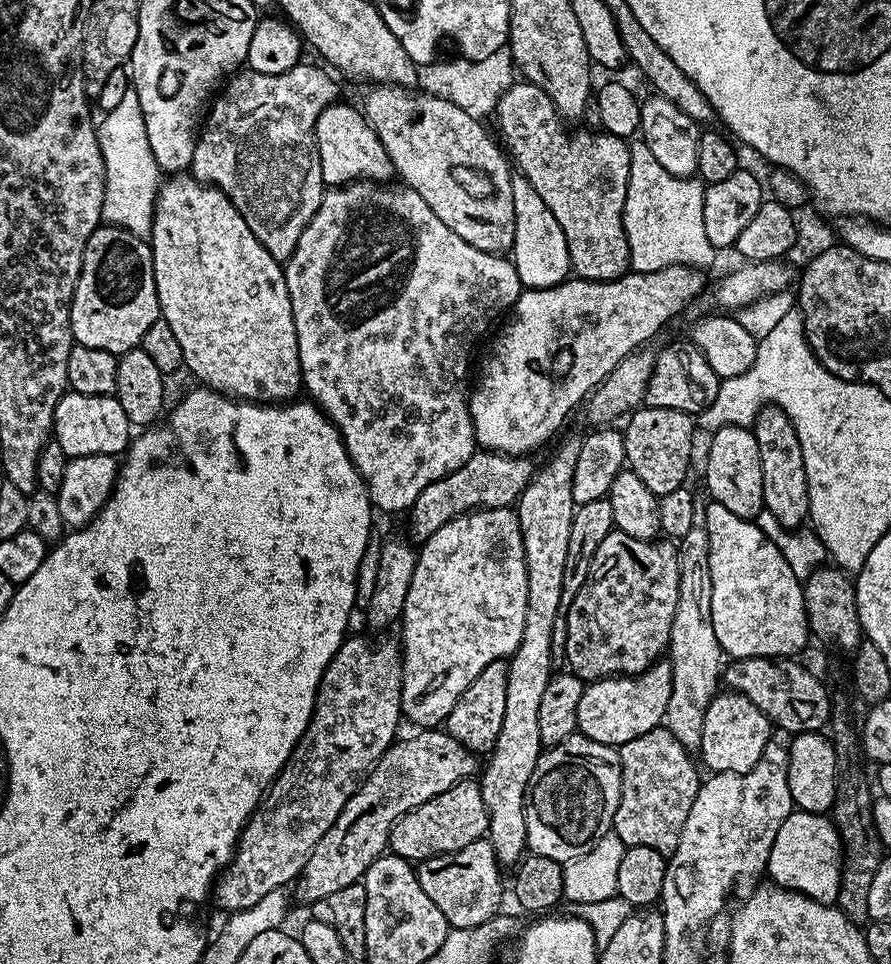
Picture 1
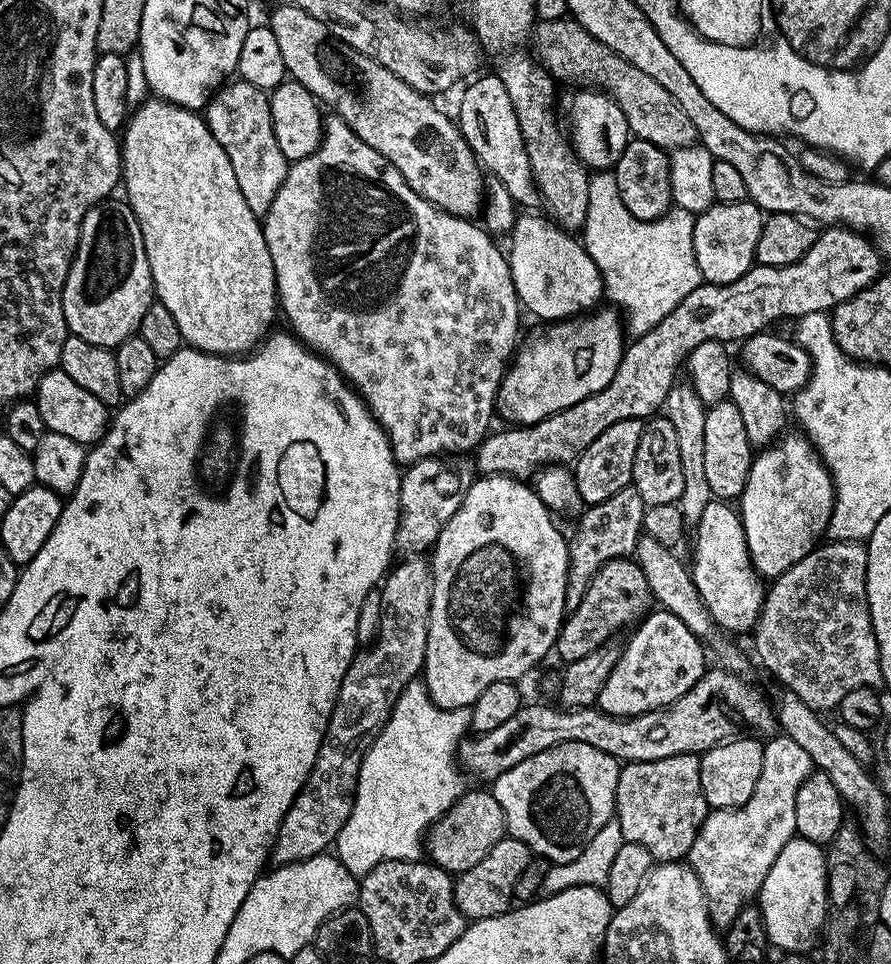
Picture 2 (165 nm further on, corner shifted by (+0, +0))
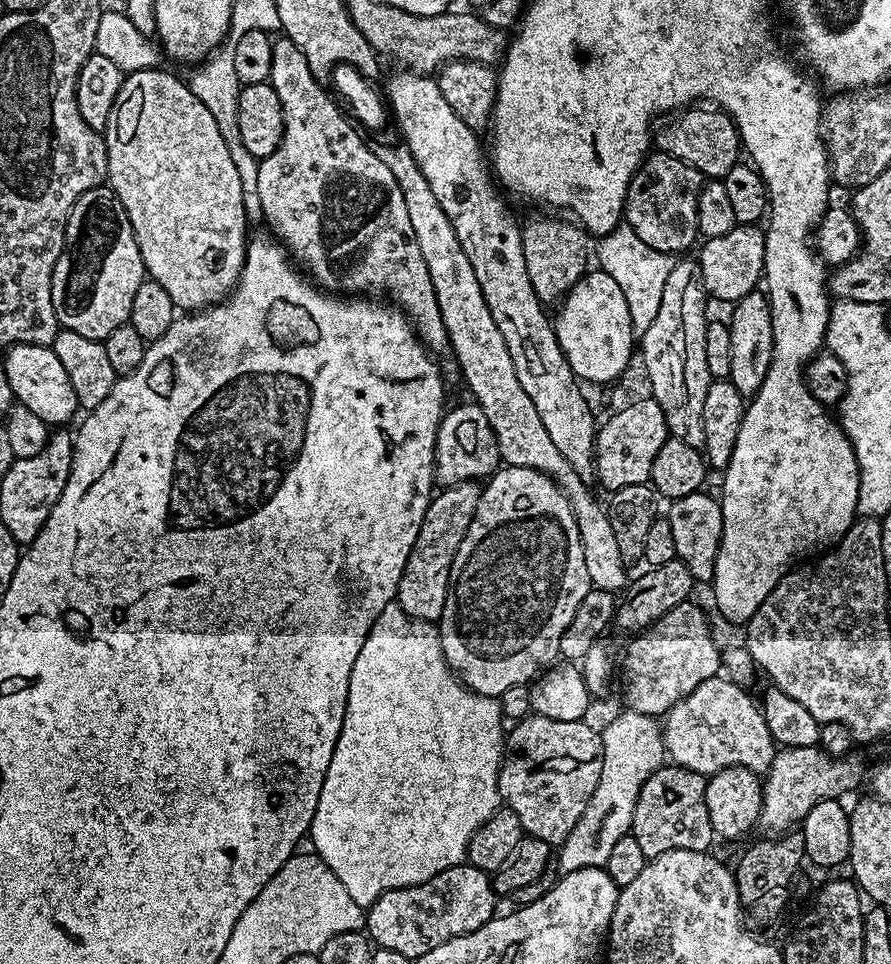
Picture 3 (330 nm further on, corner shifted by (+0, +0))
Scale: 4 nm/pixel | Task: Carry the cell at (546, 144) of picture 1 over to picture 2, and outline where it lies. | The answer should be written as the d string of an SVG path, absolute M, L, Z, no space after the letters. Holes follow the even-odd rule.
M495 74L477 75L472 85L460 100L458 127L460 135L466 138L470 150L482 165L483 171L494 178L495 183L506 186L517 205L532 210L541 203L540 191L536 189L536 179L530 168L530 158L526 154L526 142L522 136L522 126L518 124L518 114L514 112L514 102L506 94L506 86Z

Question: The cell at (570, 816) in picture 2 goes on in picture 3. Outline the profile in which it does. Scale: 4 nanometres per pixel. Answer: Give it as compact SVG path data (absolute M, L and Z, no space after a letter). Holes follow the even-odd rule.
M529 714L523 720L513 723L510 731L506 736L506 751L504 761L500 763L500 799L510 810L514 810L514 814L518 814L518 822L522 822L525 833L534 838L542 838L542 842L553 846L560 846L564 839L570 834L578 820L582 816L582 812L586 809L587 803L594 794L595 787L602 778L602 735L599 731L596 732L584 720L571 720L570 722L558 722L554 718L546 718Z

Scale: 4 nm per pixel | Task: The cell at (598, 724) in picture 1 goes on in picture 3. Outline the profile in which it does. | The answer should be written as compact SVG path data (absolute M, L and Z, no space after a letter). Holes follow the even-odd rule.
M693 602L674 606L658 622L654 622L643 632L633 635L628 644L628 653L624 656L624 700L627 711L663 717L680 700L684 700L706 678L714 678L722 668L722 648L716 645L712 637L712 628L708 625L708 616Z

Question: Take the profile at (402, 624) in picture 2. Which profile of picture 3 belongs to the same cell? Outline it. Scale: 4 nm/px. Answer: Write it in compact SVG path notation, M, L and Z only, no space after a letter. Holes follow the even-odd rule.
M474 480L450 484L440 490L444 492L437 491L428 503L418 538L414 538L414 550L410 550L410 558L406 558L396 591L395 603L406 614L419 620L439 621L446 606L448 588L452 585L450 570L454 554L458 554L458 546L462 546L462 538L466 538L466 530L470 530L470 522L478 510L480 489L481 485Z

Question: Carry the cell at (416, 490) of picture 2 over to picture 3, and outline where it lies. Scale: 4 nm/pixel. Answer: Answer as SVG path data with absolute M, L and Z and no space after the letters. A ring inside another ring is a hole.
M475 402L449 407L440 419L436 435L436 467L434 476L441 485L447 486L474 480L483 481L501 467L502 461L495 432L479 405Z

